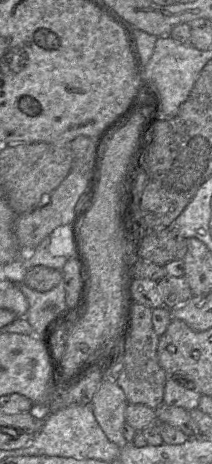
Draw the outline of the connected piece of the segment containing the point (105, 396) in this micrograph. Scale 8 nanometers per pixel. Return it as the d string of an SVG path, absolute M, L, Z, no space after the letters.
M105 378L91 402L93 414L101 429L119 447L127 444L123 428L128 404L123 390L111 378Z

